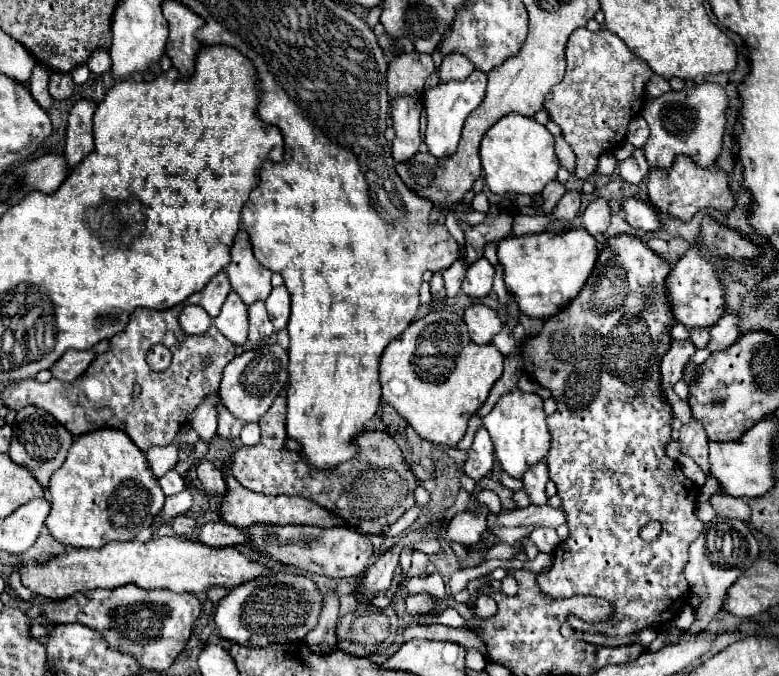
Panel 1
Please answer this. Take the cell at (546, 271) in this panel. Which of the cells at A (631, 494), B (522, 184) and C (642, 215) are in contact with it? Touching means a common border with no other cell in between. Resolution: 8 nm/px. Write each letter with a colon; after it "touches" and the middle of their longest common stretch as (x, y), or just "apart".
A: touches (580, 289)
B: apart
C: apart

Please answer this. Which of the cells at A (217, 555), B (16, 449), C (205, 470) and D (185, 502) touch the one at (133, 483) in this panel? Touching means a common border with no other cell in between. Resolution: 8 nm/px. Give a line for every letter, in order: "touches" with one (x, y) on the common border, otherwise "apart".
A: touches (100, 547)
B: touches (61, 464)
C: apart
D: touches (162, 506)

